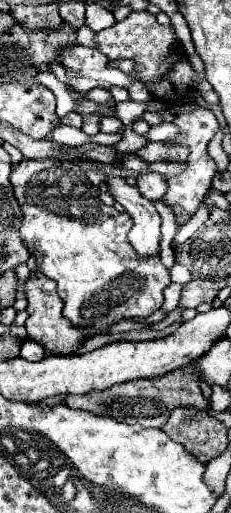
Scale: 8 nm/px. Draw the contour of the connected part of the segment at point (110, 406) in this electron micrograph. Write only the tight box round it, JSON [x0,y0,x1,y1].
[65,362,207,428]

